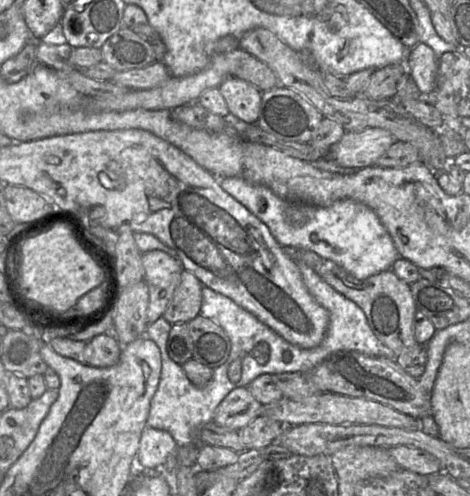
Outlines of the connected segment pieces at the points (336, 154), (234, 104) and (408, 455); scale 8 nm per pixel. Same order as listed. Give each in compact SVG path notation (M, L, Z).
M383 128L347 131L330 149L329 158L345 168L371 167L395 142L395 137Z
M228 77L218 89L232 115L248 124L257 124L262 92L256 86L237 77Z
M394 446L389 448L389 452L401 469L425 476L443 471L440 461L422 449Z

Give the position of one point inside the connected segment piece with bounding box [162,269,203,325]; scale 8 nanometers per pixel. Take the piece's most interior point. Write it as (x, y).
(185, 305)

